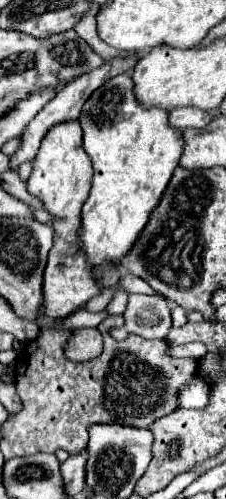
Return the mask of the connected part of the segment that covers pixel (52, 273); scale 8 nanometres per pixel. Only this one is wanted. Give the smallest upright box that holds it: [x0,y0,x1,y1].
[27,120,101,318]

